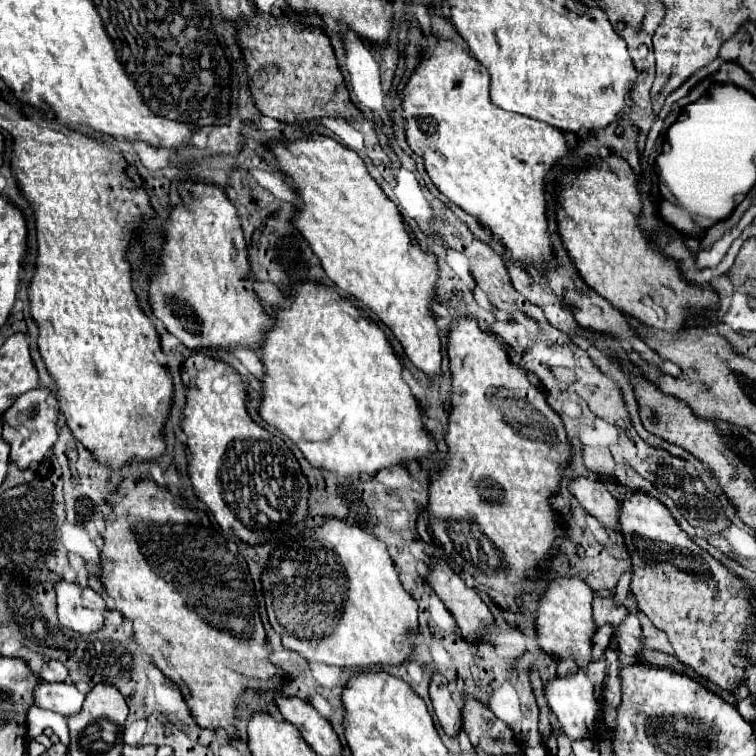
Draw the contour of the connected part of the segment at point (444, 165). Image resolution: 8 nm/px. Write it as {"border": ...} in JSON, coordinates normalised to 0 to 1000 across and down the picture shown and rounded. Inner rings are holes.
{"border":[[[574,52],[558,62],[556,83],[542,99],[532,120],[532,155],[534,176],[542,197],[561,210],[561,224],[571,245],[611,274],[619,284],[630,287],[651,311],[661,313],[669,332],[680,345],[690,351],[725,353],[730,343],[728,313],[722,303],[722,266],[720,266],[720,234],[733,224],[735,213],[749,205],[749,187],[741,171],[720,165],[720,160],[704,160],[688,149],[661,144],[648,134],[648,99],[640,86],[624,75],[595,75],[595,65],[611,65],[608,60],[587,52]]]}

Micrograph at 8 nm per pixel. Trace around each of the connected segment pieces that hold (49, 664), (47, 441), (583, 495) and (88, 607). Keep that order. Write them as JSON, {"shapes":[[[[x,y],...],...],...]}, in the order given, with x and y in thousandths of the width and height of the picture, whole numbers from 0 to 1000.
{"shapes":[[[[66,872],[66,874],[61,874],[58,885],[53,888],[53,898],[56,901],[87,901],[90,885],[77,872]]],[[[42,515],[29,520],[3,549],[3,578],[13,583],[13,612],[24,620],[37,620],[42,612],[53,612],[77,581],[74,570],[77,530],[66,515]]],[[[759,631],[751,644],[775,679],[788,684],[796,694],[817,702],[817,660],[810,657],[802,642],[780,631]]],[[[85,766],[71,771],[77,819],[101,837],[124,837],[138,827],[138,792],[119,776],[106,776]]]]}

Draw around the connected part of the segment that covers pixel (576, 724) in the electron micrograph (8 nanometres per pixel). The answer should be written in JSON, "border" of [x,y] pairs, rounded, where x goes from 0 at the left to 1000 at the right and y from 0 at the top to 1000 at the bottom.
{"border":[[[799,869],[794,874],[775,880],[775,885],[765,882],[762,890],[751,890],[746,896],[730,896],[720,903],[720,922],[728,940],[738,948],[746,970],[759,978],[780,978],[791,951],[791,930],[796,930],[796,901],[799,901]]]}

